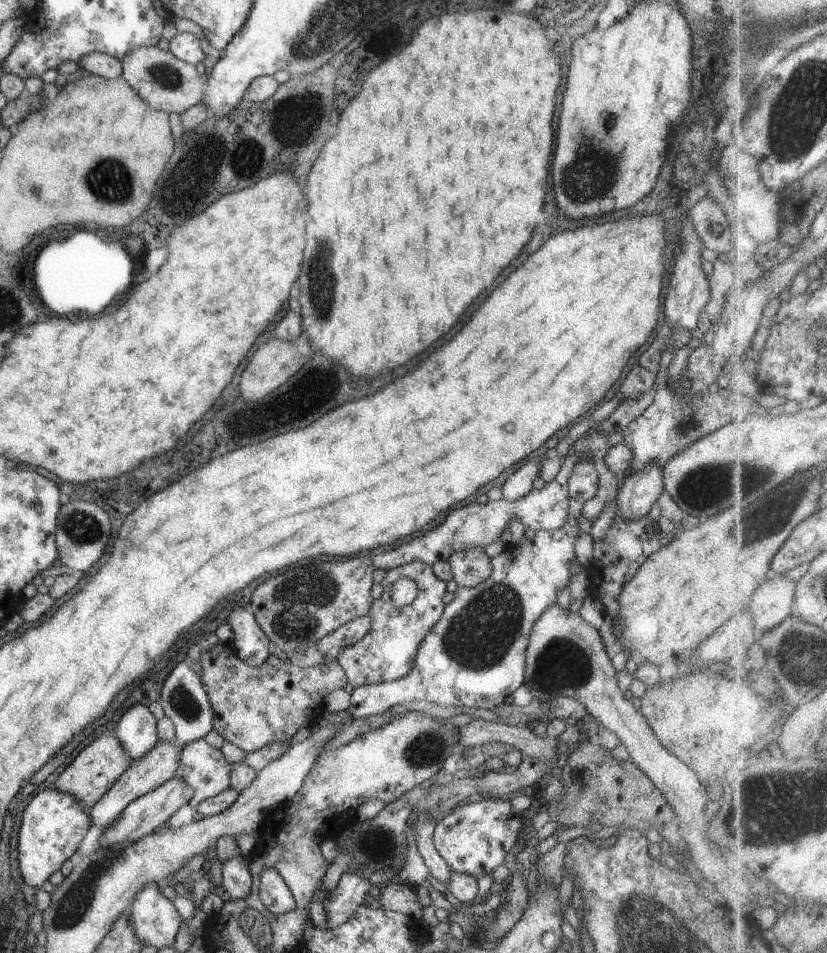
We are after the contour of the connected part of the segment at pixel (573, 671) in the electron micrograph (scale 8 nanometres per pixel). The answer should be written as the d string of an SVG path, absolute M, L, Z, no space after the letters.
M554 603L549 606L534 623L529 643L526 649L526 668L523 684L534 684L533 690L537 692L536 697L545 700L547 703L558 697L566 697L581 702L589 712L589 718L598 722L601 727L614 732L620 742L626 746L629 758L639 766L639 769L654 783L654 786L661 792L667 803L685 824L694 824L696 819L706 806L706 792L702 783L689 766L686 766L679 758L670 754L654 734L654 731L647 723L645 716L639 711L632 701L626 700L624 693L618 687L616 673L612 665L610 654L606 650L604 637L601 630L595 629L585 618L582 618L580 611L572 612Z

